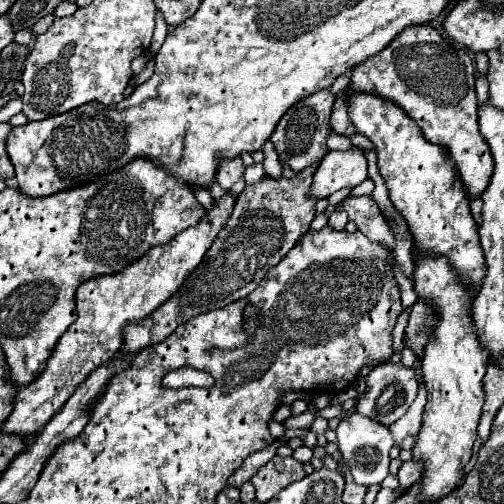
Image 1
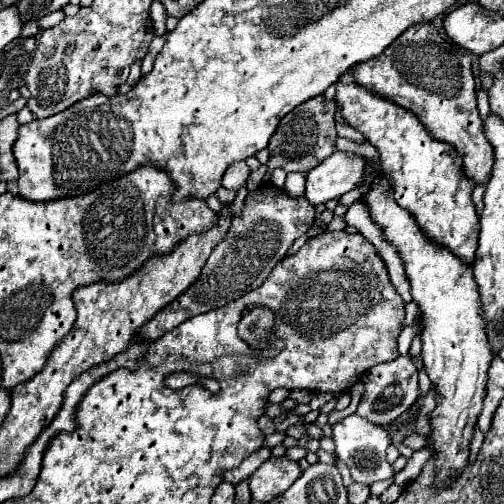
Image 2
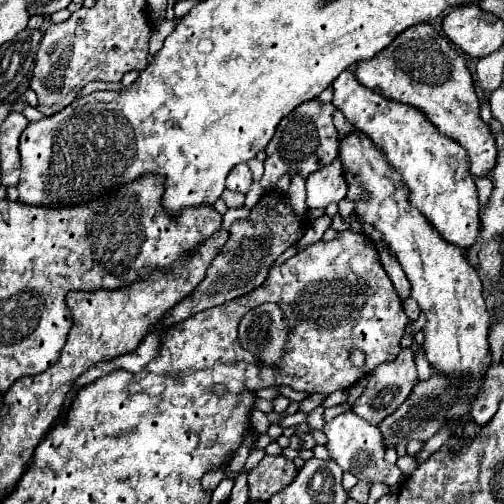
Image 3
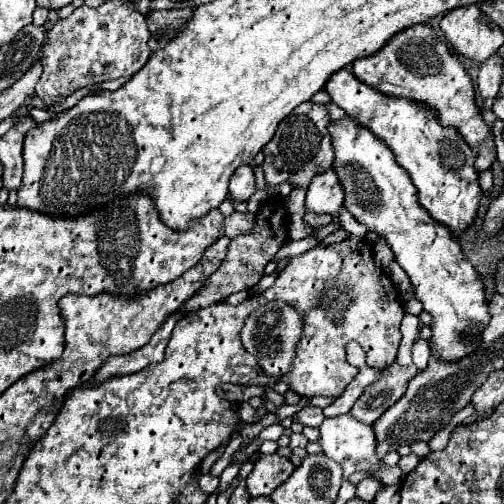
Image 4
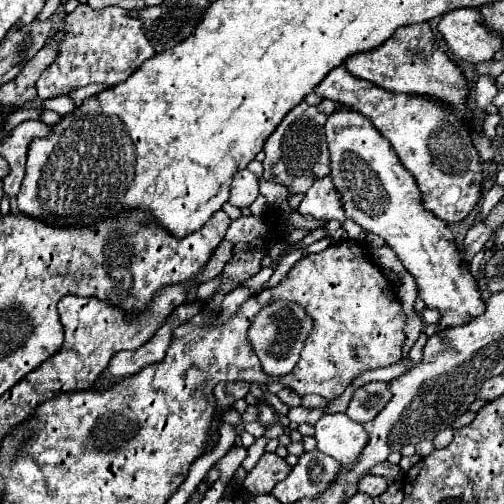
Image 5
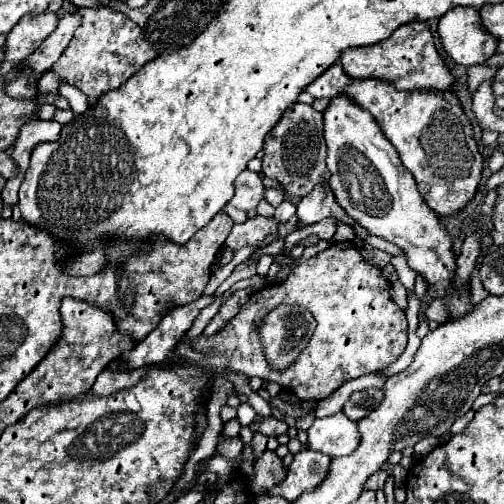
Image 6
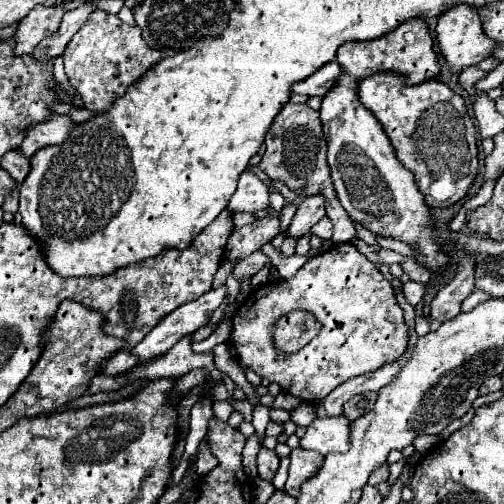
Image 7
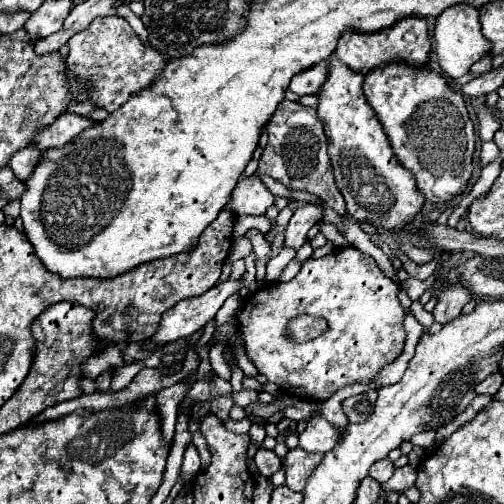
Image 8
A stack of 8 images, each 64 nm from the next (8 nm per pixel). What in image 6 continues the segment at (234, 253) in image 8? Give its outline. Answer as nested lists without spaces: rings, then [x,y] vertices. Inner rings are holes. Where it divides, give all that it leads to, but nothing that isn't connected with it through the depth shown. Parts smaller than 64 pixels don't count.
[[[254,216],[248,218],[242,224],[234,224],[232,232],[226,238],[226,246],[230,246],[234,252],[242,246],[268,246],[278,238],[278,222],[274,218]]]

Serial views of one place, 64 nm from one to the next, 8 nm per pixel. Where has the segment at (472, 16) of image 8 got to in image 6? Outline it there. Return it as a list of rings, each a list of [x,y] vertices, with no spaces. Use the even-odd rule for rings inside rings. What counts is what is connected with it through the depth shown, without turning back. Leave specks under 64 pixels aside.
[[[456,6],[448,10],[438,24],[438,34],[446,54],[462,64],[484,64],[498,48],[498,40],[482,26],[476,8]]]

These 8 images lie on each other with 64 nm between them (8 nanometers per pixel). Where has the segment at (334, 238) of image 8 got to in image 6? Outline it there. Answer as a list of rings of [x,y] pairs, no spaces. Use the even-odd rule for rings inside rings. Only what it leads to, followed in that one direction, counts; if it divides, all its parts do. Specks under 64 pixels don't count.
[[[326,218],[312,225],[308,225],[303,229],[298,229],[296,232],[288,234],[288,238],[286,238],[286,248],[284,248],[284,250],[290,252],[298,240],[302,240],[302,238],[306,238],[311,234],[320,239],[330,240],[334,235],[334,229],[336,229],[336,222],[332,218]]]

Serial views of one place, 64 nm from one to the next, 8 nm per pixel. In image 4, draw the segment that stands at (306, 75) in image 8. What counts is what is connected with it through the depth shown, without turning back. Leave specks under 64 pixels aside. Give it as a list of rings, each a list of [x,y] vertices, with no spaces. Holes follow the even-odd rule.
[[[346,68],[328,80],[324,90],[332,96],[336,106],[392,150],[396,164],[408,172],[418,192],[418,204],[436,222],[450,228],[454,238],[460,238],[474,224],[482,190],[478,184],[478,172],[474,170],[474,154],[454,128],[442,128],[428,106],[404,98],[384,96],[360,82]]]

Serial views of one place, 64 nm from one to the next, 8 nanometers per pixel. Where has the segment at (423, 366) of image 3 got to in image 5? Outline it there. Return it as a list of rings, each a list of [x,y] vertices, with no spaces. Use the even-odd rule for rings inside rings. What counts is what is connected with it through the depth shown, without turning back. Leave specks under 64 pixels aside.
[[[422,332],[420,334],[420,338],[416,340],[416,344],[412,346],[412,350],[410,350],[410,360],[414,362],[414,364],[418,364],[418,362],[422,362],[422,350],[424,350],[424,344],[426,344],[426,334]]]

